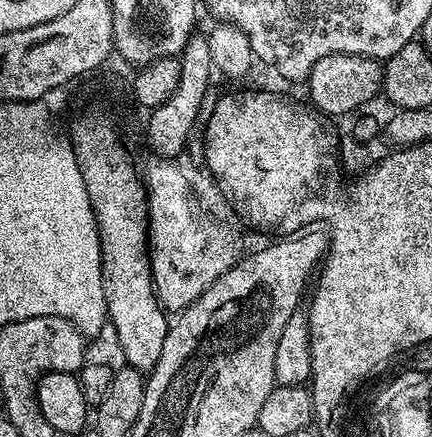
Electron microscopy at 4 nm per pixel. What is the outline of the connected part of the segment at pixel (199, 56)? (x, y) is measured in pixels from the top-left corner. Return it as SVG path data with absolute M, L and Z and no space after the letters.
M191 34L180 57L180 82L168 99L155 108L149 109L150 121L146 124L146 136L162 158L178 158L190 131L194 128L194 119L198 116L198 107L206 100L206 87L210 84L212 67L209 58L206 36Z

